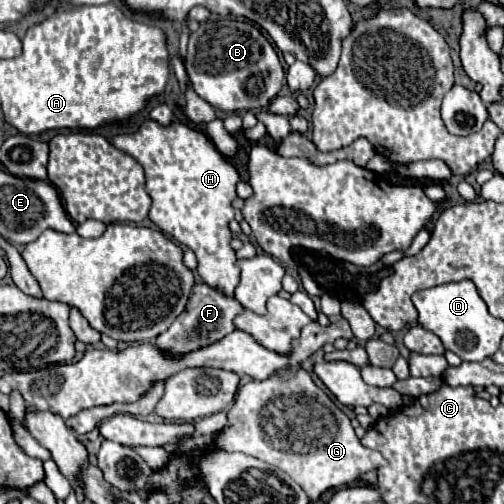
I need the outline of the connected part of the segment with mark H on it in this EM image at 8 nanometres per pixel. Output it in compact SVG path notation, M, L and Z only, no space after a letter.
M146 120L138 132L120 134L112 144L144 166L146 192L152 198L150 220L178 244L192 248L202 280L232 298L240 280L236 254L230 248L232 232L228 228L228 222L234 218L232 200L236 198L236 182L240 180L236 168L204 134L180 122L160 126L154 120Z

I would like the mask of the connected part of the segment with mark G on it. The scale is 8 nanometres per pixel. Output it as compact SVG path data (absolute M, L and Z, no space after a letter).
M302 368L292 378L274 374L262 382L250 380L244 384L228 410L228 422L218 432L214 446L278 466L302 486L310 500L318 500L330 488L354 484L368 470L386 464L382 454L360 444L350 418Z

